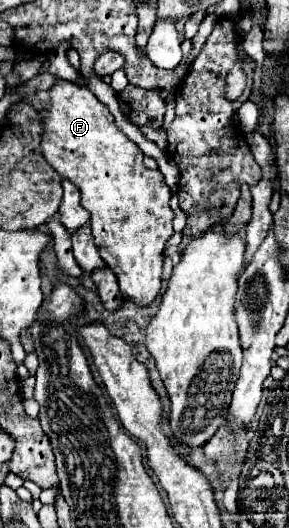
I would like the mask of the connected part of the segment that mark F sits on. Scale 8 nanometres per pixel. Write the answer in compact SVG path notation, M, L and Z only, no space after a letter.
M58 81L50 91L50 109L42 115L44 135L42 153L46 161L66 179L70 179L82 193L82 207L90 213L90 227L100 251L100 257L118 277L120 291L126 299L138 305L150 305L162 283L162 251L166 241L172 237L174 211L170 209L170 189L158 169L146 169L142 163L144 153L134 141L130 141L114 123L112 113L102 105L88 87L80 87L70 81Z

